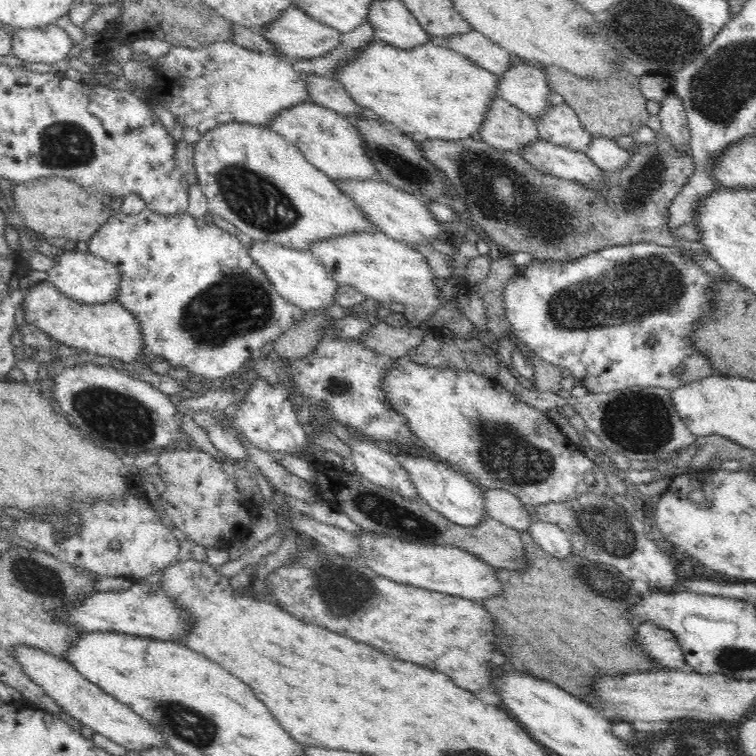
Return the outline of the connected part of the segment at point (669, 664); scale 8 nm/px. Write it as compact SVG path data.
M651 622L639 624L637 628L637 636L643 652L655 661L658 667L666 669L686 670L690 672L690 665L684 660L682 645L678 643L675 634L669 630L658 628Z

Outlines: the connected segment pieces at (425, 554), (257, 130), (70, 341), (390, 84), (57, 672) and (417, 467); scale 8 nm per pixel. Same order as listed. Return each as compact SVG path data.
M364 529L354 535L361 546L362 562L376 574L391 581L470 599L476 603L503 591L495 575L495 567L458 547L406 542L406 539Z
M231 122L212 127L205 133L201 133L201 137L193 143L194 145L194 166L197 176L197 183L200 185L202 192L205 194L209 204L209 213L212 215L221 216L224 220L230 222L248 235L254 241L272 241L290 249L306 250L314 241L320 241L325 238L337 237L346 233L355 233L358 231L367 231L377 229L365 217L365 214L355 205L355 202L344 194L327 174L318 170L313 164L310 164L296 145L290 144L283 136L277 132L270 130L264 125L251 125L250 123Z
M46 280L37 283L24 293L22 310L25 322L44 331L58 343L74 346L78 352L87 351L134 365L143 354L142 348L146 348L140 323L118 301L93 305L79 303L62 294Z
M380 39L371 40L353 57L340 63L334 78L343 84L349 95L362 107L372 109L376 116L392 122L406 135L421 132L428 139L447 141L472 137L481 129L491 100L497 94L499 77L489 70L476 66L463 54L448 47L435 46L428 42L413 49L399 49Z
M18 645L13 652L24 672L42 690L56 701L56 704L83 726L88 726L98 734L103 734L124 746L128 751L143 751L150 747L167 747L161 732L145 718L138 716L128 705L106 694L99 686L86 680L66 659L28 645Z
M392 446L388 449L396 462L399 462L409 474L410 480L418 491L418 497L443 517L463 527L476 526L484 517L488 517L484 492L467 479L466 474L456 472L442 461L437 462L421 455L414 456L404 448Z

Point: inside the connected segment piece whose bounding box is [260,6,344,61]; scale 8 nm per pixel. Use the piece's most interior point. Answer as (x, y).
(295, 35)

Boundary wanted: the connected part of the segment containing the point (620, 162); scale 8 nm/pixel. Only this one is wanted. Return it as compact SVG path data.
M592 135L592 142L587 146L586 156L602 170L609 172L625 167L630 159L629 149L617 145L614 139Z

